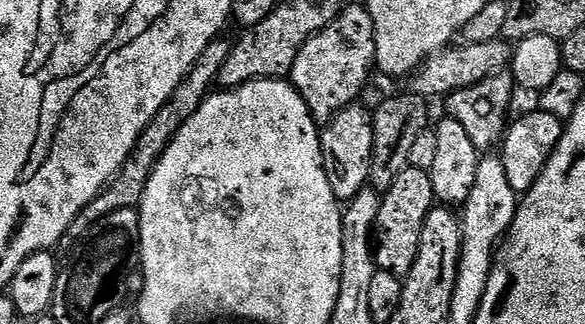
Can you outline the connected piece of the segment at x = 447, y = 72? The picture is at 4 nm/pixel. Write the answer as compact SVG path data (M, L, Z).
M505 38L486 39L483 43L466 43L463 47L447 46L422 60L422 66L409 76L409 90L423 97L430 95L450 95L477 87L496 75L501 75L510 66L512 47Z

